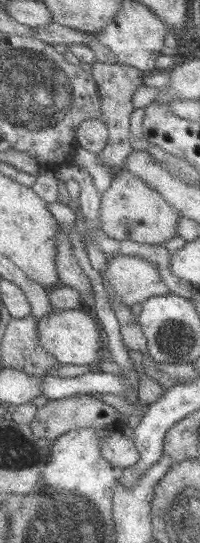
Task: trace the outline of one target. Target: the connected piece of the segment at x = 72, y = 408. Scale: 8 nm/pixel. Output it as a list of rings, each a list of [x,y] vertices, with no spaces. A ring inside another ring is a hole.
[[[79,394],[74,397],[66,398],[64,400],[50,400],[42,407],[36,418],[31,422],[34,434],[38,438],[47,438],[48,440],[55,440],[59,436],[66,434],[68,431],[78,428],[109,428],[118,426],[120,420],[118,410],[95,396],[89,394]]]

